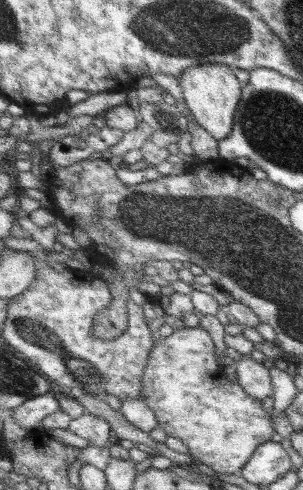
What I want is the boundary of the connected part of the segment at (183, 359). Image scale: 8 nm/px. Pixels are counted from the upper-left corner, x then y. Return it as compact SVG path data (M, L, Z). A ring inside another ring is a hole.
M201 326L198 327L185 327L174 330L172 334L168 337L164 335L157 335L154 344L151 348L151 353L149 354L148 360L146 361L146 366L144 367L144 372L141 378L142 388L140 398L155 412L156 421L158 422L158 427L166 432L167 437L178 438L182 440L184 446L188 448L189 454L206 464L220 474L240 474L241 470L244 468L246 462L254 454L254 451L265 442L270 441L270 438L276 434L274 426L272 426L272 416L274 410L266 411L262 407L261 400L250 396L237 382L230 381L226 373L224 373L223 368L218 365L217 356L215 355L215 346L210 338L208 332Z

